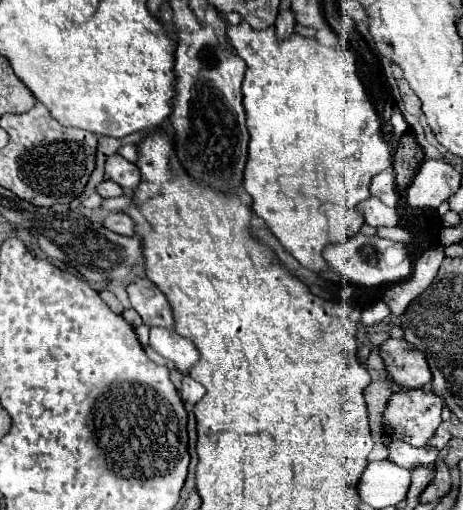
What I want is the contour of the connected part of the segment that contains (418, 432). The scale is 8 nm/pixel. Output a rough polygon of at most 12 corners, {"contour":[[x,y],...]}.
{"contour":[[428,388],[394,392],[382,414],[388,438],[426,446],[442,422]]}

